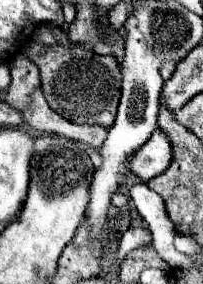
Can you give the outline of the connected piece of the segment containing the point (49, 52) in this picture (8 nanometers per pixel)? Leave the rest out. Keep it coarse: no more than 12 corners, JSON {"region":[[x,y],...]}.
{"region":[[83,45],[23,53],[49,107],[73,123],[115,121],[121,69]]}

